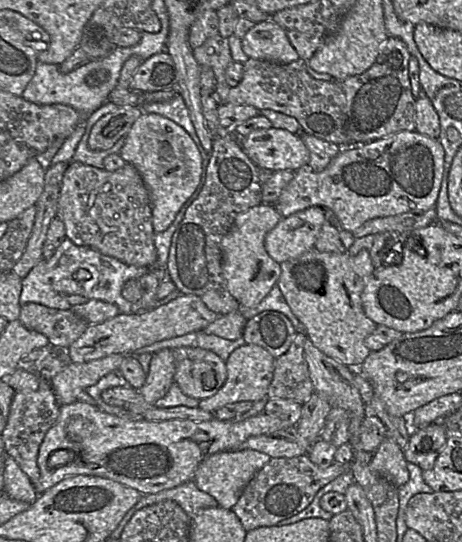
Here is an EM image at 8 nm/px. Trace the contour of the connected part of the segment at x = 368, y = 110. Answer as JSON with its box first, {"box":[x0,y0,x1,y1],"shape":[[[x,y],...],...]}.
{"box":[338,36,416,146],"shape":[[[389,36],[375,63],[367,71],[338,81],[346,98],[342,128],[349,146],[373,142],[401,131],[415,131],[416,98],[409,78],[410,57],[406,44]]]}

